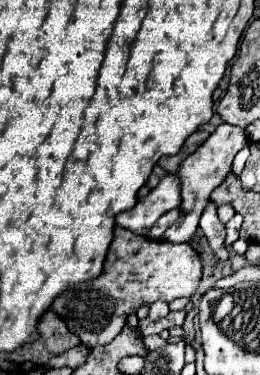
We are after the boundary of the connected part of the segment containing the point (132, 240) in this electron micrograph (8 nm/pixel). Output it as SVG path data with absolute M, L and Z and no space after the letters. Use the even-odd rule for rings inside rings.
M117 226L103 274L93 282L73 286L57 296L51 310L67 322L71 332L75 332L85 346L95 348L109 344L127 324L127 316L135 314L143 304L151 306L157 300L169 304L181 296L191 298L201 284L201 276L203 262L191 244L149 240Z

